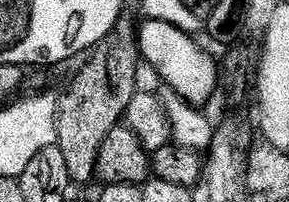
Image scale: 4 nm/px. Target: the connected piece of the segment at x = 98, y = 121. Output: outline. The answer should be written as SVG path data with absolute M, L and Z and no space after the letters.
M122 17L107 38L100 40L91 59L80 69L67 91L58 98L56 117L57 145L66 159L70 182L87 183L93 181L97 172L99 149L111 129L117 127L124 118L132 97L139 89L137 75L141 68L141 58L137 45L135 23Z

